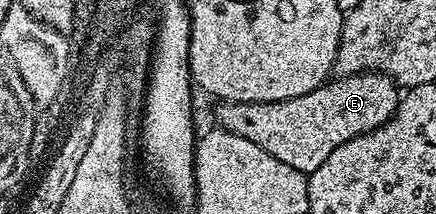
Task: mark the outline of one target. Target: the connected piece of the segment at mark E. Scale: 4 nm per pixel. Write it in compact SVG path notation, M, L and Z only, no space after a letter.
M370 72L367 74L346 74L334 77L324 86L307 92L307 96L295 96L291 100L275 100L274 102L221 102L217 110L216 125L235 136L243 136L243 140L251 140L251 144L259 144L267 156L275 156L275 160L283 160L291 168L303 175L311 175L339 144L347 144L347 140L355 140L355 136L363 136L375 128L379 128L397 111L399 87L392 78L385 74Z

